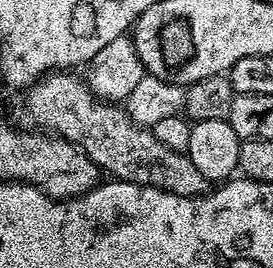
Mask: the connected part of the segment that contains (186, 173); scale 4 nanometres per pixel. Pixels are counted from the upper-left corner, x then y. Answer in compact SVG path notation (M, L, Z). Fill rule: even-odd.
M71 70L41 75L25 95L24 111L33 128L55 133L82 148L101 172L113 175L109 175L113 180L157 187L178 197L205 195L210 189L209 179L198 173L187 153L162 145L152 130L136 124L123 106L96 98L87 82Z

